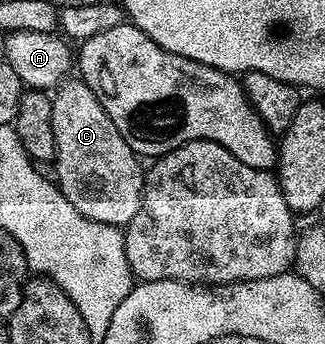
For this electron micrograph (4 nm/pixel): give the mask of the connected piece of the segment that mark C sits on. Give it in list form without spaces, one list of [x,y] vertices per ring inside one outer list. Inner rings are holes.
[[[72,76],[60,83],[51,95],[52,119],[54,120],[54,144],[56,145],[57,180],[56,185],[90,220],[107,226],[127,228],[130,220],[138,213],[144,195],[144,180],[146,177],[145,167],[140,167],[141,159],[126,144],[122,132],[114,128],[114,120],[102,108],[100,98],[79,77]]]

